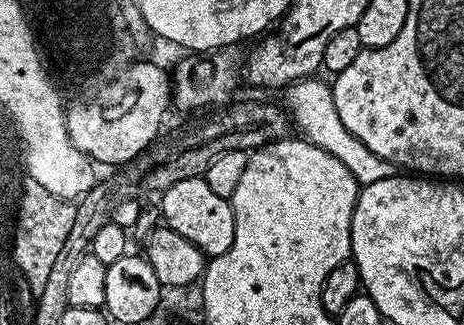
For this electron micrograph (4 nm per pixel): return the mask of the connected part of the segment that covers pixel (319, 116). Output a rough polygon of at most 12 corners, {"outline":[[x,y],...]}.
{"outline":[[315,76],[286,87],[294,129],[337,156],[360,187],[393,167],[353,136]]}

